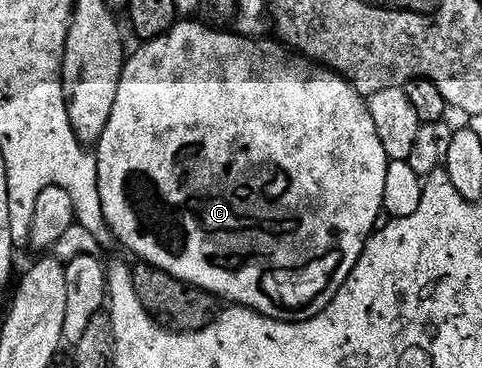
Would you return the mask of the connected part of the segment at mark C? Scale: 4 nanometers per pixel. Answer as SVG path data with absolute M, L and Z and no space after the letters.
M181 20L181 21L178 21L178 23L177 23L177 25L176 25L176 26L172 26L172 28L171 28L171 29L169 29L169 31L168 31L168 32L166 32L166 33L165 33L165 34L164 34L164 35L163 35L163 36L159 36L159 37L158 37L158 38L150 38L150 39L148 39L148 41L146 41L146 42L145 42L145 43L144 43L144 44L141 44L141 47L139 47L139 48L138 48L138 50L137 50L137 51L135 51L135 52L134 52L134 54L133 54L133 51L132 51L132 53L130 53L130 54L129 54L129 55L128 55L128 57L126 57L126 60L125 60L125 67L124 67L124 68L123 68L123 76L122 76L122 77L121 77L121 79L120 79L120 80L119 80L119 96L115 96L115 108L111 108L111 120L107 120L107 128L106 128L106 129L105 129L105 131L104 131L104 132L103 132L103 136L102 136L102 137L101 137L101 140L100 140L100 142L98 142L98 143L96 143L96 146L95 146L95 153L96 153L96 156L97 156L97 167L98 167L98 168L99 168L99 196L100 196L100 197L101 197L101 199L102 199L102 200L103 200L103 216L107 216L107 224L108 224L108 225L109 225L109 227L111 227L111 228L112 228L112 230L113 230L113 234L114 234L114 236L116 236L116 238L117 238L117 240L118 240L118 243L120 243L120 245L121 245L121 246L122 246L122 247L123 247L123 246L124 246L124 245L125 245L125 246L126 246L126 248L127 248L127 249L129 249L129 250L130 250L130 252L131 252L131 253L133 253L133 254L138 254L138 256L139 256L139 257L141 257L141 258L138 258L138 259L140 259L140 261L141 261L141 262L142 262L142 263L145 263L145 264L148 264L148 265L151 265L151 266L154 266L154 267L155 267L155 268L159 268L159 269L160 269L160 270L162 270L162 271L163 271L163 272L167 272L167 273L168 273L168 274L170 274L170 275L171 275L171 276L175 276L175 277L176 277L176 278L178 278L178 279L179 279L179 280L183 280L183 281L184 281L184 282L190 282L190 283L191 283L191 285L193 285L193 286L197 286L197 287L198 287L198 288L200 288L200 289L201 289L201 290L206 290L206 291L207 291L207 292L208 292L208 293L209 293L209 294L215 294L215 295L217 295L217 297L218 297L218 299L221 299L221 300L224 300L224 301L225 301L225 298L226 298L226 300L227 300L227 301L229 301L229 302L226 302L226 303L229 303L229 304L236 304L236 305L238 305L238 306L244 306L244 307L245 307L245 309L247 309L247 310L256 310L256 311L257 311L257 313L259 313L259 314L262 314L262 315L263 315L263 316L267 316L267 317L268 317L268 318L274 318L274 319L275 319L275 320L279 320L279 321L280 321L280 322L306 322L306 320L308 320L308 318L314 318L314 317L315 317L315 316L316 316L316 315L317 315L317 314L321 314L321 313L322 313L322 312L324 312L324 311L325 311L325 309L326 309L326 308L327 308L327 307L328 307L328 306L329 306L329 305L330 305L330 304L331 304L331 300L332 300L332 299L333 299L333 297L335 297L335 295L336 295L336 294L337 294L337 293L338 293L338 292L339 292L339 288L340 288L340 287L341 287L341 285L342 285L342 284L343 284L343 283L345 283L345 282L346 282L346 278L347 278L347 276L349 276L349 275L350 275L350 274L351 274L351 272L352 272L352 271L353 271L353 270L354 270L354 268L355 268L355 264L357 264L357 263L358 263L358 260L359 260L359 256L361 256L361 255L362 255L362 252L364 252L364 250L365 250L365 246L366 246L366 244L367 244L367 242L368 242L368 241L369 241L369 237L370 237L370 235L371 235L371 234L372 234L372 233L374 233L374 230L375 230L375 229L376 229L376 226L377 226L377 225L378 225L378 222L377 222L377 220L378 220L378 218L379 218L379 216L380 216L380 217L381 217L381 215L382 215L382 212L383 212L383 209L384 209L384 206L383 206L383 204L382 204L382 202L383 202L383 191L384 191L384 189L385 189L385 187L386 187L386 178L387 178L387 168L388 168L388 167L389 167L389 164L390 164L390 160L389 160L389 158L388 158L388 157L387 157L387 156L386 156L386 152L385 152L385 151L384 151L384 149L383 149L383 144L382 144L382 141L381 141L381 139L380 139L380 138L379 138L379 134L378 134L378 133L377 133L377 131L376 131L376 129L375 129L375 122L374 122L374 121L373 121L373 119L372 119L372 117L371 117L371 112L370 112L370 108L369 108L369 103L368 103L368 99L367 99L367 98L366 98L366 97L365 97L365 96L364 96L364 95L362 95L362 94L360 94L360 93L358 93L358 91L357 91L357 90L356 90L356 88L355 88L355 87L354 87L354 86L352 86L352 85L350 85L350 83L349 83L349 82L348 82L348 81L346 81L346 79L345 79L345 78L343 78L343 77L342 77L342 76L341 76L341 75L340 75L340 74L334 74L334 73L332 73L332 72L330 72L330 71L329 71L329 70L328 70L328 69L325 69L325 68L322 68L322 67L321 67L321 66L320 66L320 65L317 65L317 64L314 64L314 63L313 63L313 62L312 62L312 61L310 61L310 59L308 59L308 58L306 58L306 57L304 57L304 56L302 56L302 55L301 55L301 54L300 54L300 53L297 53L297 52L294 52L294 51L293 51L293 50L292 50L292 49L289 49L289 48L286 48L286 47L285 47L285 46L284 46L284 45L282 45L282 43L281 43L281 42L280 42L280 41L277 41L277 40L272 40L272 41L273 41L273 42L261 42L261 41L265 41L265 40L258 40L258 39L257 39L257 38L256 38L256 37L253 37L253 36L246 36L246 35L244 35L244 34L239 34L239 33L236 33L236 32L230 32L230 31L229 31L229 30L228 30L228 29L225 29L225 28L210 28L210 27L209 27L209 26L208 26L208 25L205 25L205 23L204 23L204 22L202 22L202 21L200 21L200 20Z

